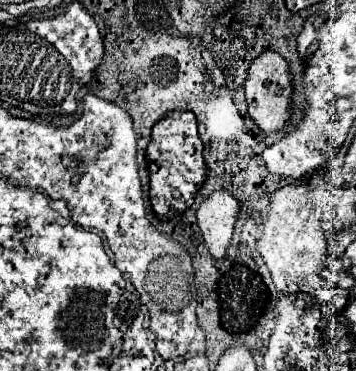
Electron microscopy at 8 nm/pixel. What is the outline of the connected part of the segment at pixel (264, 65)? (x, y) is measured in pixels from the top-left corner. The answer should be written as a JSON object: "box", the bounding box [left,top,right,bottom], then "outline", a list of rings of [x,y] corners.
{"box":[243,50,291,134],"outline":[[[271,50],[259,54],[247,70],[243,88],[249,106],[249,116],[257,122],[257,126],[261,126],[261,130],[265,130],[267,134],[281,130],[289,120],[289,100],[291,100],[291,74],[287,62],[277,52]]]}

